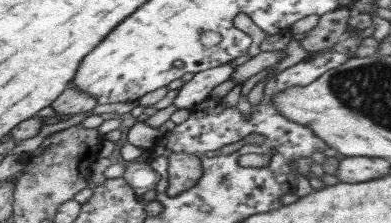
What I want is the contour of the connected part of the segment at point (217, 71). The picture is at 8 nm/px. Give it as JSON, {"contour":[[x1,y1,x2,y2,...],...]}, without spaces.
{"contour":[[225,63,225,65,196,73,191,80,183,84,182,88,178,90,173,104,177,105,178,109,190,109,203,102,217,85,221,85,223,81,230,79,235,70,235,65]]}

